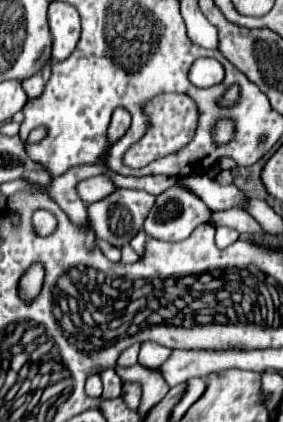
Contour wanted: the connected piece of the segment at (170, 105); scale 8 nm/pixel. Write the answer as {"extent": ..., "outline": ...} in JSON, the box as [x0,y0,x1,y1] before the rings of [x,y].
{"extent":[123,93,197,169],"outline":[[[177,93],[157,95],[143,105],[143,111],[149,117],[149,127],[147,127],[145,135],[137,143],[131,145],[129,153],[123,155],[123,161],[127,163],[127,167],[135,169],[143,168],[153,159],[181,149],[183,143],[187,145],[193,139],[193,133],[195,133],[195,127],[197,127],[197,121],[195,121],[197,109],[195,109],[195,103],[187,99],[187,95],[177,95]]]}

